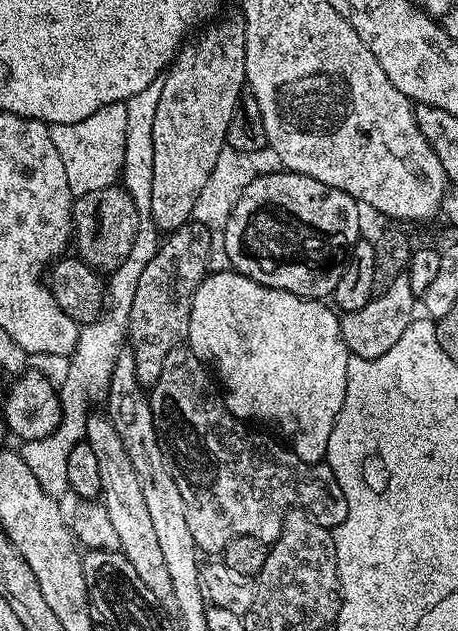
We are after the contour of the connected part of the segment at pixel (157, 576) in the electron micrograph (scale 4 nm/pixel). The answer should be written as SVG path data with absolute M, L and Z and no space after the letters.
M90 416L86 423L85 439L91 451L95 451L95 459L99 462L99 483L101 484L100 500L105 506L107 516L119 534L120 552L135 567L139 579L151 587L158 605L162 610L176 610L175 591L171 587L171 575L167 575L167 563L163 563L163 554L159 548L155 527L151 523L143 490L139 488L139 479L135 479L135 467L131 467L131 458L119 440L119 431L109 422L108 416Z

